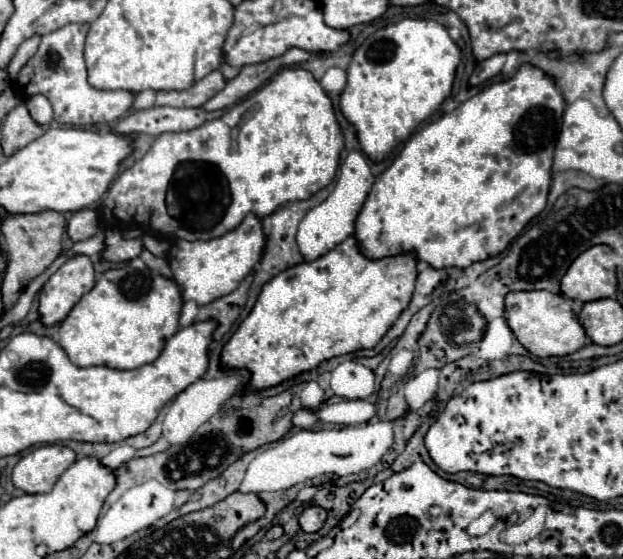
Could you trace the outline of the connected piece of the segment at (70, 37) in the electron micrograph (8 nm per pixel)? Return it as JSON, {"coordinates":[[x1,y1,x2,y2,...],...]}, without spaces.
{"coordinates":[[69,23,53,33,41,37,37,53,21,67,17,75,17,91,23,99,37,93,45,95,55,111,55,121,59,125,87,127,97,123,111,123,123,117,133,105,131,91,99,91,87,83,87,67,83,59,83,47,87,37,87,23]]}

